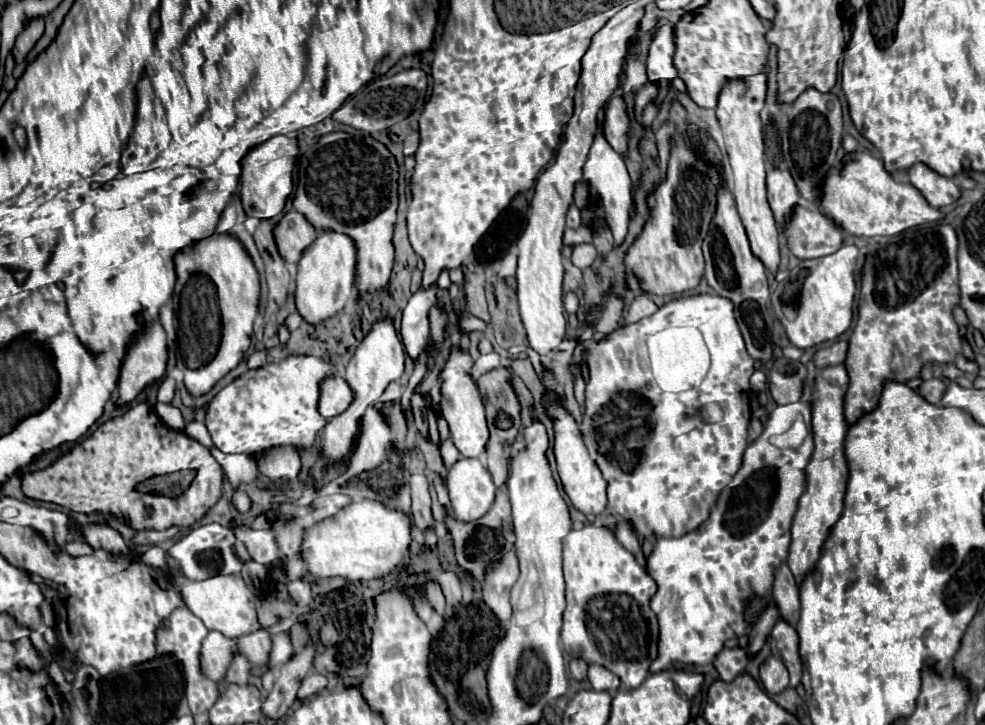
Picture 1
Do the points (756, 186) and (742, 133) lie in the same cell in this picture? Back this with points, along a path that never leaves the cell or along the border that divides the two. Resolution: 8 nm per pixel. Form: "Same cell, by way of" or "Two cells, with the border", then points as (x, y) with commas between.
Same cell, by way of (747, 160)

